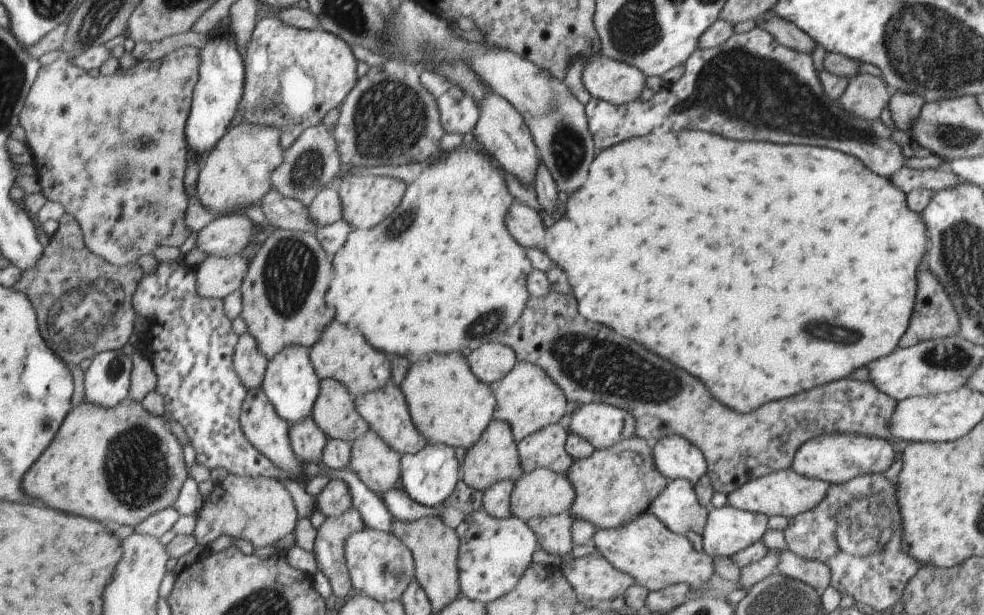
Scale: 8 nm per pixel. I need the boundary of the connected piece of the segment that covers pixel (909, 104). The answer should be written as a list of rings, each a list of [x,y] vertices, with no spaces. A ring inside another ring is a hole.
[[[900,92],[891,94],[891,100],[888,101],[887,106],[893,126],[911,136],[910,128],[923,103],[922,98],[915,95]]]

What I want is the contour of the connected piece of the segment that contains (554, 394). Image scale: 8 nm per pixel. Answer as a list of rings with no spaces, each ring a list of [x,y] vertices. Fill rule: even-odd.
[[[516,361],[511,372],[489,388],[496,399],[495,418],[511,426],[517,444],[529,433],[557,423],[568,411],[568,401],[564,391],[552,381],[549,375],[545,374],[540,366],[527,361]]]

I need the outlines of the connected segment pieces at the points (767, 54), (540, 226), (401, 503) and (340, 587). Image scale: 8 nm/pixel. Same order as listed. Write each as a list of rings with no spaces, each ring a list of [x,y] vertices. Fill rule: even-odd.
[[[759,27],[744,33],[733,33],[723,44],[710,49],[699,49],[683,64],[683,74],[666,90],[659,90],[647,101],[636,99],[624,105],[614,105],[591,97],[584,105],[587,125],[597,150],[609,148],[621,140],[645,136],[657,132],[677,130],[707,130],[715,134],[727,134],[725,138],[739,140],[769,140],[779,144],[809,144],[839,150],[858,158],[870,171],[889,178],[905,168],[901,148],[891,140],[891,131],[879,118],[865,121],[840,109],[839,102],[826,97],[820,80],[813,70],[813,62],[807,53],[783,46]]]
[[[513,201],[505,224],[510,234],[525,249],[537,249],[545,242],[545,227],[541,214],[524,203]]]
[[[391,487],[379,497],[391,512],[392,518],[403,522],[411,522],[428,516],[441,516],[442,508],[426,507],[409,498],[403,489]]]
[[[355,508],[338,517],[328,517],[317,529],[313,551],[322,574],[328,579],[335,596],[345,598],[354,588],[345,558],[345,541],[364,528]]]

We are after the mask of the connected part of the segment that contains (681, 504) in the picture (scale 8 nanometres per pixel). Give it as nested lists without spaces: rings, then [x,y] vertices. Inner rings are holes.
[[[685,479],[669,480],[666,488],[649,504],[647,510],[656,515],[670,531],[674,531],[677,534],[695,532],[695,534],[701,536],[707,522],[708,508],[698,502],[695,485]]]

